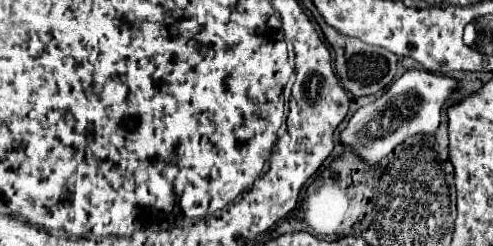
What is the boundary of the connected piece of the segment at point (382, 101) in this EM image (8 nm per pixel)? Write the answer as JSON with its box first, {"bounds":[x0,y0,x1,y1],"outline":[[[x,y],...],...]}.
{"bounds":[342,69,458,165],"outline":[[[410,69],[406,71],[392,87],[378,97],[374,103],[360,107],[348,127],[342,131],[342,143],[352,147],[356,155],[360,155],[368,165],[376,165],[382,157],[394,151],[406,137],[416,133],[434,133],[440,123],[440,111],[446,97],[456,89],[458,81],[450,77],[442,77],[430,71]]]}

